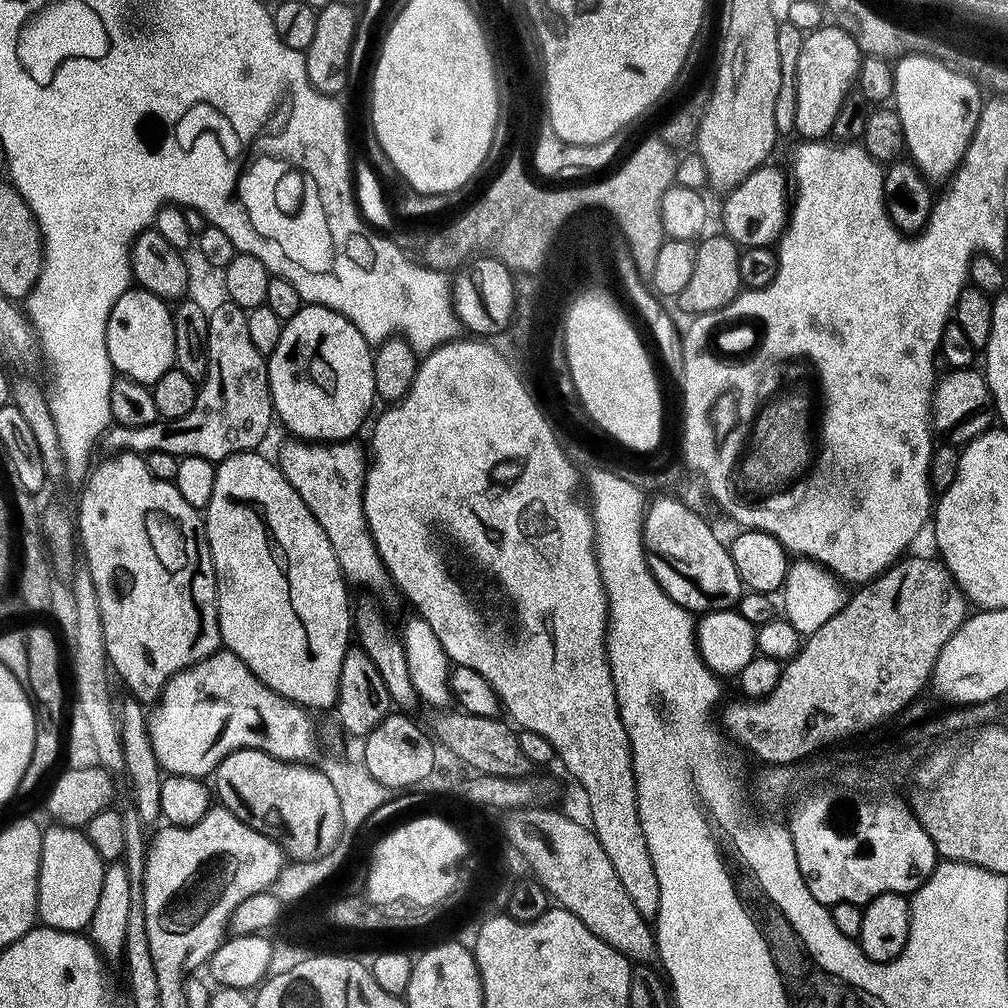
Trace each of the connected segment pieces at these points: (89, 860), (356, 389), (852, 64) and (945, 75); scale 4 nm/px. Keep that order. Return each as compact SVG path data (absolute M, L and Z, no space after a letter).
M56 826L43 829L40 838L40 873L36 887L36 915L39 923L46 928L57 928L60 932L83 933L94 917L98 896L102 891L106 861L91 845L87 836L76 826Z
M304 304L294 317L285 321L282 334L279 335L278 345L275 346L272 353L267 357L268 380L273 404L273 411L277 419L282 420L283 424L291 431L289 432L297 439L303 439L309 442L337 443L346 442L353 439L353 436L363 424L373 402L376 402L377 393L375 390L374 376L374 352L371 343L367 341L364 335L350 323L340 312L332 311L329 307L321 304Z
M828 22L807 33L802 42L796 71L795 131L808 140L827 137L843 104L857 87L862 53L858 42L846 30Z
M927 54L901 56L895 61L894 75L894 107L902 122L907 153L929 181L947 181L963 162L975 134L982 89L967 71Z

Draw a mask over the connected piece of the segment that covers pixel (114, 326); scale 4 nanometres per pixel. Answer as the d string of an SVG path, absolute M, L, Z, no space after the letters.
M129 287L110 310L106 326L106 350L113 369L121 377L147 386L156 384L158 378L173 371L176 363L173 309L142 287Z

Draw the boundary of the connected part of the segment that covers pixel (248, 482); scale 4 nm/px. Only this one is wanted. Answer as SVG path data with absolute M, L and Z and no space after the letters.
M259 451L235 453L215 465L216 477L214 478L213 494L207 507L203 509L204 532L208 537L209 550L212 553L212 562L216 571L216 605L219 608L219 629L223 647L233 652L241 662L257 676L262 683L269 688L291 700L305 709L328 708L336 703L338 694L338 682L344 655L350 647L350 629L354 624L354 616L348 612L348 591L344 573L340 570L340 563L334 554L334 546L330 546L330 538L322 530L322 526L314 518L312 511L302 502L298 490L290 486L290 482L284 477L275 463L272 464L264 456L259 456Z

